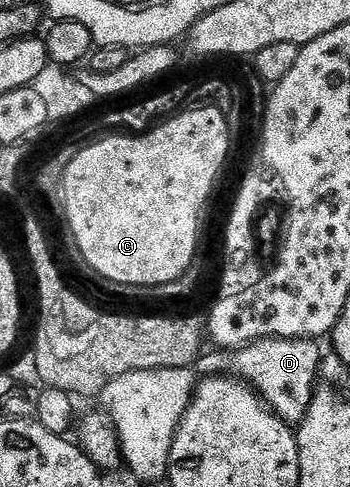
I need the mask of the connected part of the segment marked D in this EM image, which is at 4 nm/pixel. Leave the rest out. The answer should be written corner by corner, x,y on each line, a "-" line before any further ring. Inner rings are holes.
257,339
238,349
208,350
198,360
197,371
203,377
234,377
242,381
281,422
298,425
311,404
311,390
319,368
321,351
315,347
318,346
314,342
305,339

